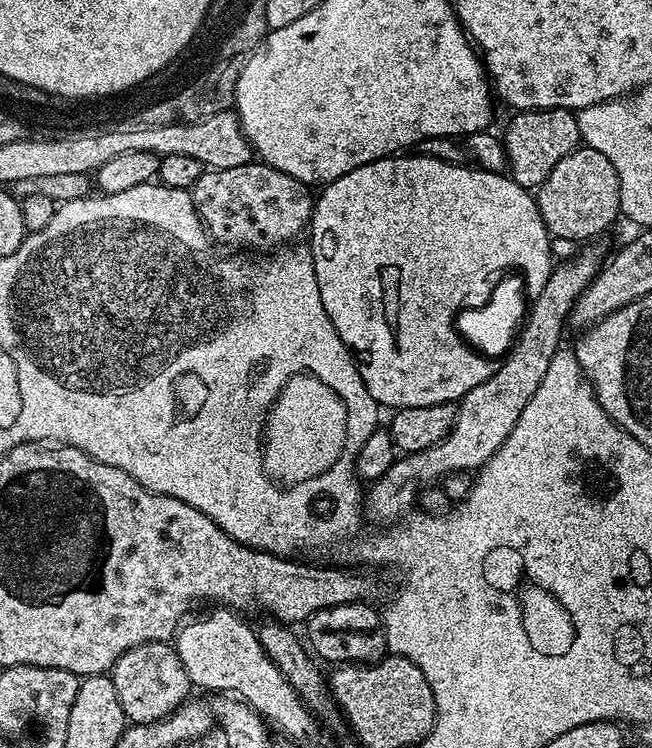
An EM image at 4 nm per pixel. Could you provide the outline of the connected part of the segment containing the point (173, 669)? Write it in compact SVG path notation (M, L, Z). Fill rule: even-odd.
M151 640L142 646L134 646L134 650L126 650L126 654L122 654L118 662L114 662L110 675L114 682L114 690L118 690L118 702L122 702L125 717L133 724L145 724L166 718L190 696L190 681L182 666L182 658L171 643L163 640Z

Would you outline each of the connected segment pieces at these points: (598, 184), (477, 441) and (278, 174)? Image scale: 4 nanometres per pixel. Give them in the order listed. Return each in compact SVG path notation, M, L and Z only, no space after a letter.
M587 146L566 154L566 158L550 170L550 178L535 189L534 195L549 237L557 240L590 240L602 235L620 216L618 170L610 166L606 154Z
M592 252L561 259L553 267L550 278L543 281L541 288L544 289L537 294L536 301L531 301L510 351L496 364L496 372L490 374L486 382L474 386L474 390L467 392L458 402L456 421L448 437L437 448L401 455L394 466L390 466L390 470L369 487L372 488L369 492L367 489L367 519L369 516L376 526L387 526L409 515L422 486L435 485L451 472L478 470L503 446L510 430L518 426L526 402L534 398L534 390L538 390L550 366L550 358L561 351L560 339L564 336L574 302L590 286L601 267L602 260Z
M263 162L207 169L190 191L209 237L229 244L232 250L275 250L291 245L312 219L313 189Z

